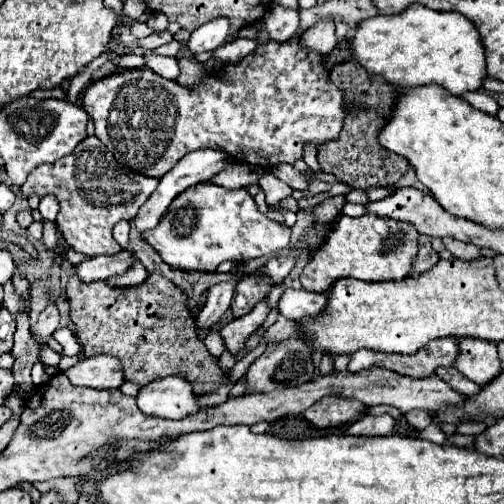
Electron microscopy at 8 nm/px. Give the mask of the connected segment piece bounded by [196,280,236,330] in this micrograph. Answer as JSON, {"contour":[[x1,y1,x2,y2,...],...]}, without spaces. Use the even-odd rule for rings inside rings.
{"contour":[[236,280,220,282,208,290,208,298,200,314,196,316,196,326,200,330,210,330,214,324,218,324,224,316,224,312,230,308,232,296,234,296,234,286]]}

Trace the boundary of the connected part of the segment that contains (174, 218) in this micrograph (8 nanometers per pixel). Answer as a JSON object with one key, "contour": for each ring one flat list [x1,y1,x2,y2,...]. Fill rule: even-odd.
{"contour":[[200,182,174,198,168,212,160,220,160,226,142,234,142,238,172,268,184,272,216,272,218,264,224,260,246,262,288,248,290,228,260,214,246,188,226,190,222,186]]}

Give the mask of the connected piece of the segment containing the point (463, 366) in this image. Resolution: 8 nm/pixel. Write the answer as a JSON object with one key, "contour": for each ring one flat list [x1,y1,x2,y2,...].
{"contour":[[462,338,458,340,460,346,460,358,454,362,454,366,472,382,478,386,488,384,492,378,496,378,502,370,496,342,478,340,478,338]]}

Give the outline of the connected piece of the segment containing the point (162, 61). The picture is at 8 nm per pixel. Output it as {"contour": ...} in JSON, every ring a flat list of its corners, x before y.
{"contour":[[146,50,144,60,146,60,146,66,148,66,152,72,156,72,156,74,160,74,160,76,168,78,168,80,176,80,176,78,178,78,178,74,180,74,176,58,160,56,160,54,154,54,152,50]]}

